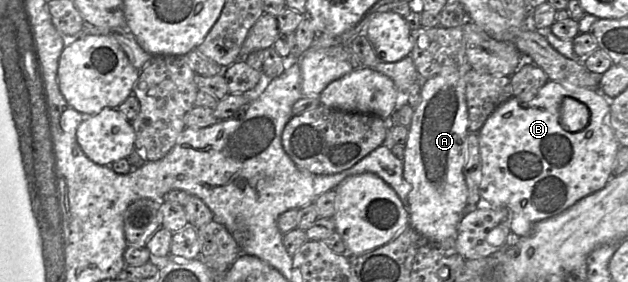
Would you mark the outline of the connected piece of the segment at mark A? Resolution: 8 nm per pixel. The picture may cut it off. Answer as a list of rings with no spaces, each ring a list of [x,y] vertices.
[[[454,72],[422,81],[421,100],[414,109],[404,145],[403,177],[410,186],[409,226],[433,241],[456,235],[468,205],[463,175],[469,134],[464,75]]]

